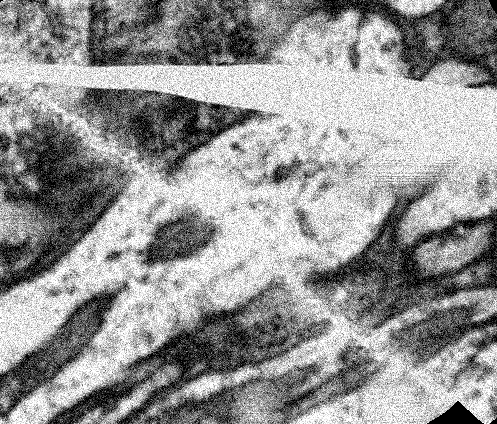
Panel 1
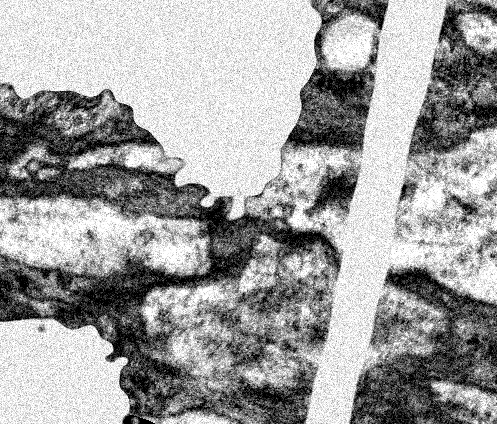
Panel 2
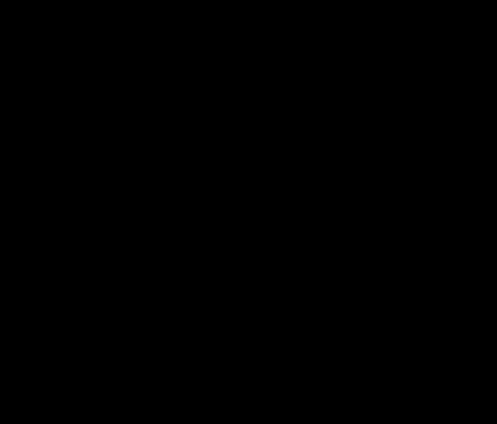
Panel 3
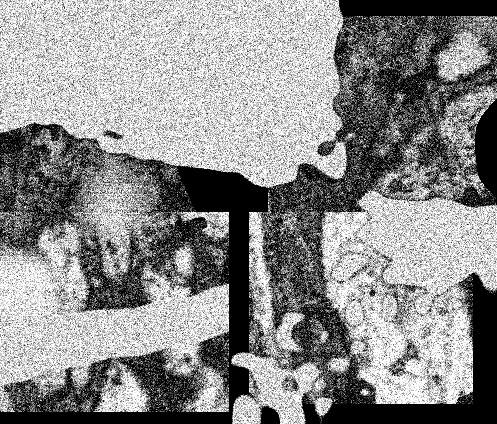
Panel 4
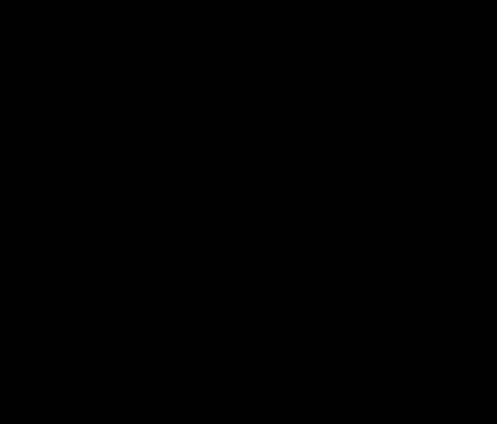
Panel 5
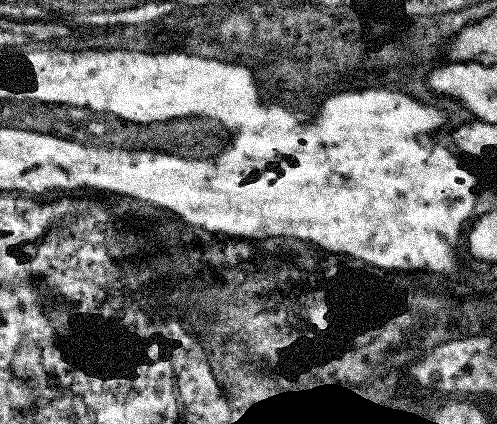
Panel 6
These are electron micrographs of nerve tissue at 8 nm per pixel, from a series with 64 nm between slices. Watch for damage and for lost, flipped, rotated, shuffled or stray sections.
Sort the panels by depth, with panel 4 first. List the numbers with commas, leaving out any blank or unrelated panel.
4, 1, 6, 2

